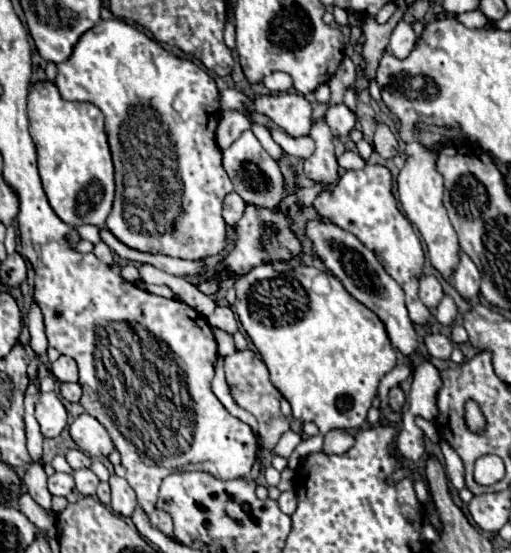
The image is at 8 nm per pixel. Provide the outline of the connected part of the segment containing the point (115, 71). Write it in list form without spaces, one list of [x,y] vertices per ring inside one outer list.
[[[110,18],[108,20],[100,20],[94,28],[90,28],[88,32],[84,32],[80,36],[80,40],[76,42],[72,54],[68,60],[58,64],[58,76],[56,76],[56,86],[60,90],[60,96],[64,100],[78,100],[78,102],[92,102],[94,106],[98,106],[104,114],[104,128],[106,128],[106,136],[108,136],[108,144],[110,144],[110,152],[112,152],[112,160],[114,160],[114,170],[116,170],[116,198],[114,198],[114,206],[112,212],[106,220],[106,228],[124,244],[130,244],[130,248],[140,250],[140,252],[150,252],[150,254],[166,254],[172,258],[184,258],[184,260],[200,260],[212,254],[218,254],[224,250],[224,240],[226,240],[226,222],[222,218],[222,202],[224,202],[224,194],[232,192],[232,182],[228,178],[228,174],[224,174],[222,162],[220,162],[220,152],[216,150],[216,126],[220,120],[220,110],[218,110],[218,88],[214,84],[214,80],[196,64],[192,64],[190,60],[182,60],[174,54],[170,54],[168,50],[164,50],[162,46],[158,46],[152,38],[148,38],[146,34],[142,34],[130,24],[126,24],[124,20],[118,18]]]

